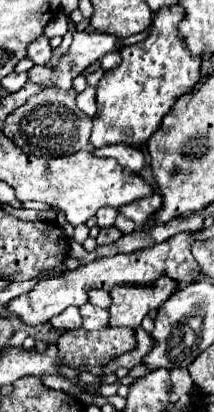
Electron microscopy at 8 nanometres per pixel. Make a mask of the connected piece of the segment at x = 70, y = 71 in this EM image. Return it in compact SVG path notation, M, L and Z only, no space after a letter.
M73 30L73 44L69 48L69 54L61 58L59 66L47 68L47 66L33 66L29 70L29 80L37 84L57 86L63 90L71 88L71 80L81 74L89 64L95 62L95 48L97 48L97 60L109 52L119 52L123 48L123 40L119 36L95 32L77 32Z

